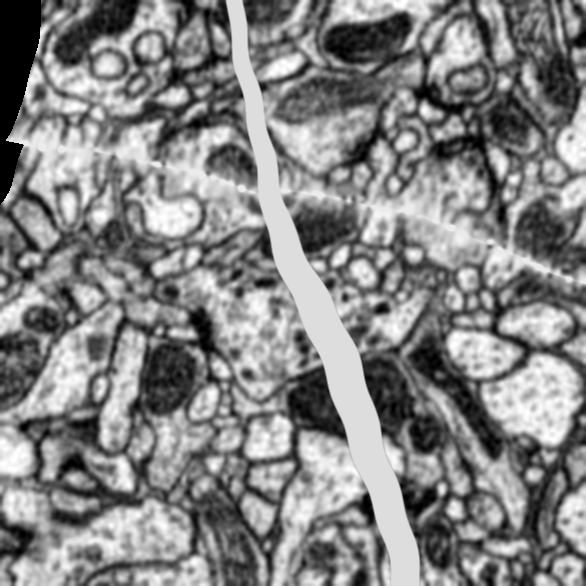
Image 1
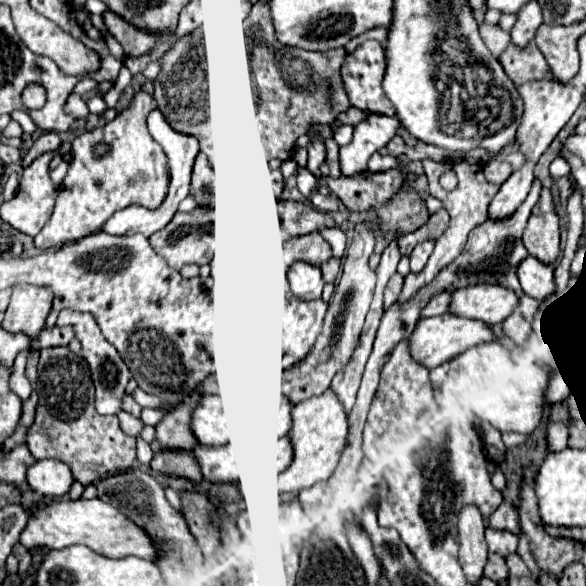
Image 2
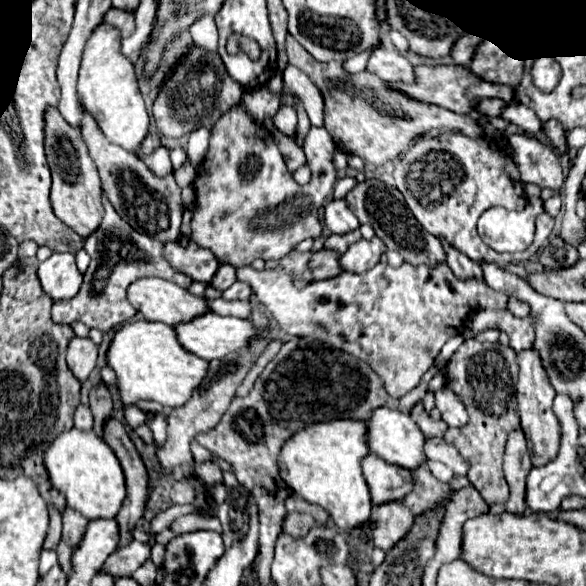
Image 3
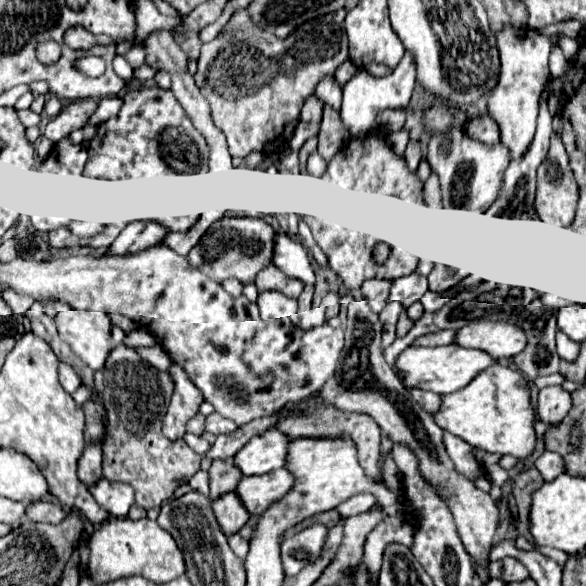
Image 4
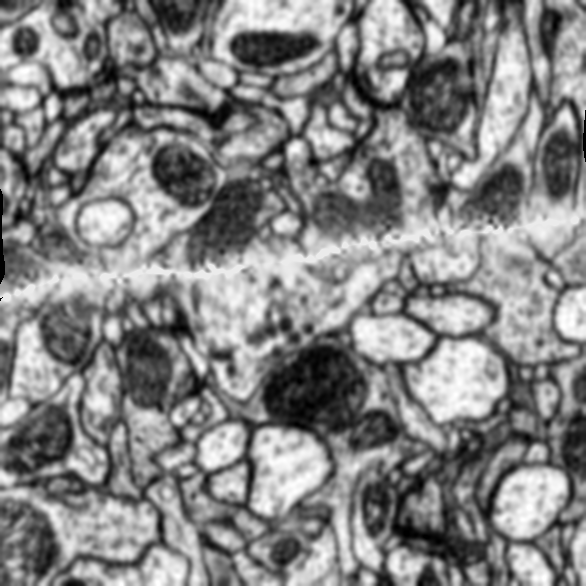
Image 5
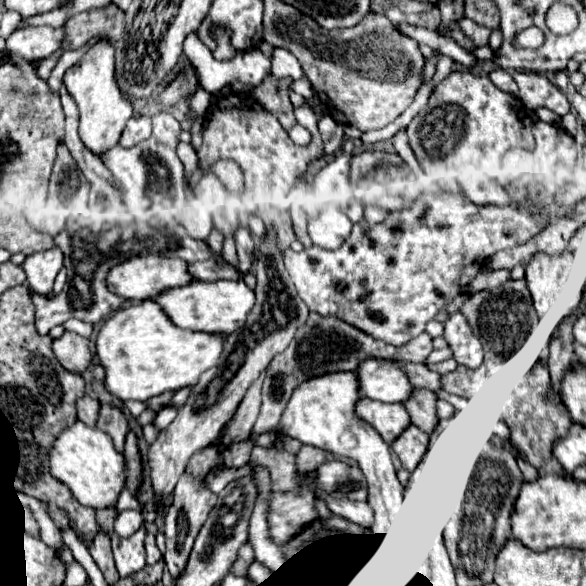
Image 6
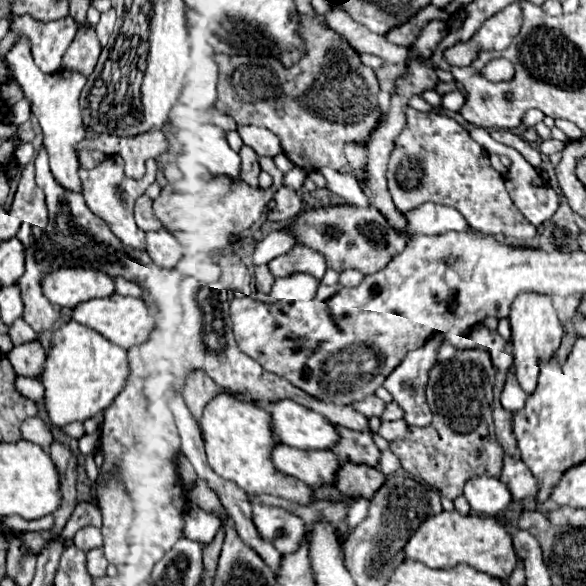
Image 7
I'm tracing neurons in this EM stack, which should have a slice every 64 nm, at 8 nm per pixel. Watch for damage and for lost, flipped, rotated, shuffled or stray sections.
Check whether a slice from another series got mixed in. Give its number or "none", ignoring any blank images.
none

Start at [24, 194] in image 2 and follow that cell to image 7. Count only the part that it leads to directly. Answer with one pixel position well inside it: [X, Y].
[535, 199]

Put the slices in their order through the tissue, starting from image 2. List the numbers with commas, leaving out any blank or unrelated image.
2, 7, 4, 6, 1, 3, 5

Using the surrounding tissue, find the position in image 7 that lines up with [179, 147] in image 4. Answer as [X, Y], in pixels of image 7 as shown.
[409, 170]

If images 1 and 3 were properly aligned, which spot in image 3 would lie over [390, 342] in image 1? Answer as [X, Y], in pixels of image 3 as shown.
[303, 332]

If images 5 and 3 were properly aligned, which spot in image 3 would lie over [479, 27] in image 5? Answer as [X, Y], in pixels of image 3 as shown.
[146, 13]

